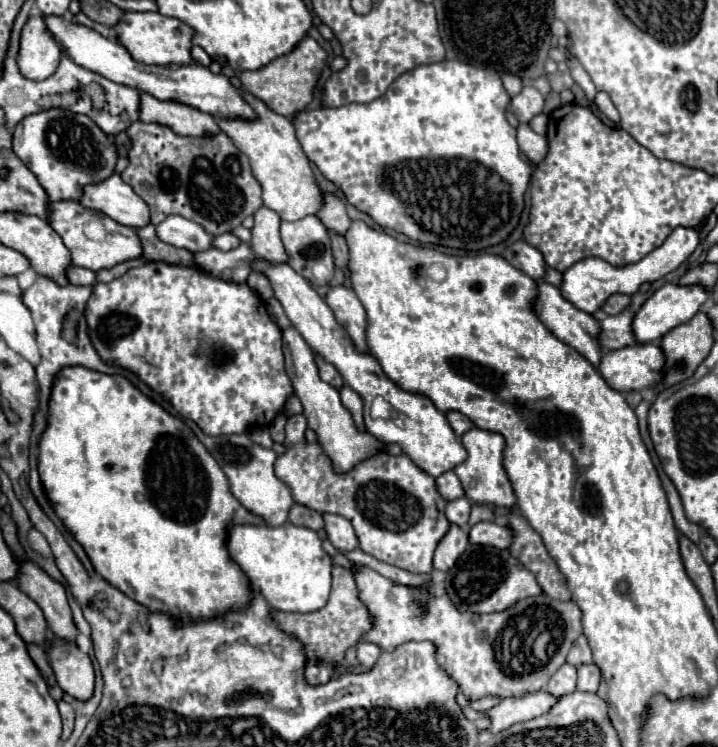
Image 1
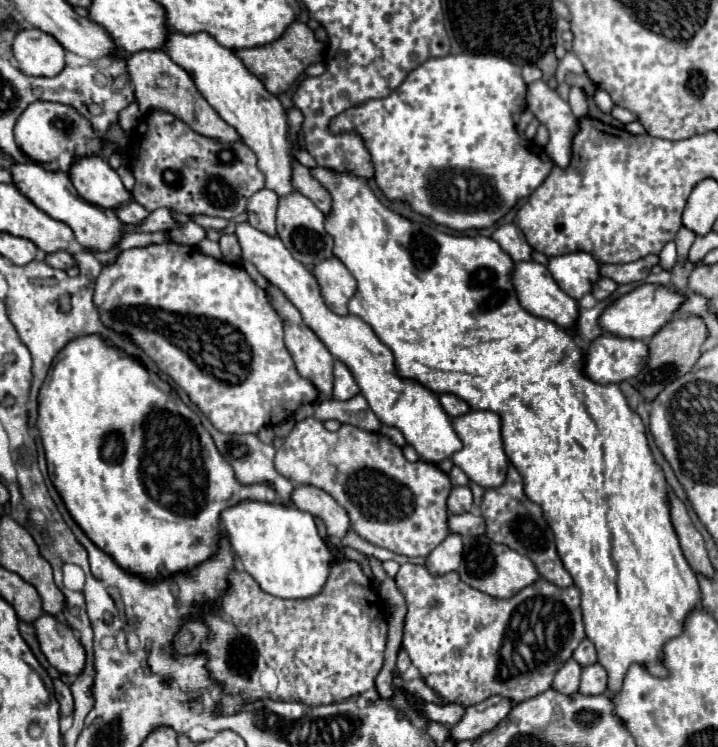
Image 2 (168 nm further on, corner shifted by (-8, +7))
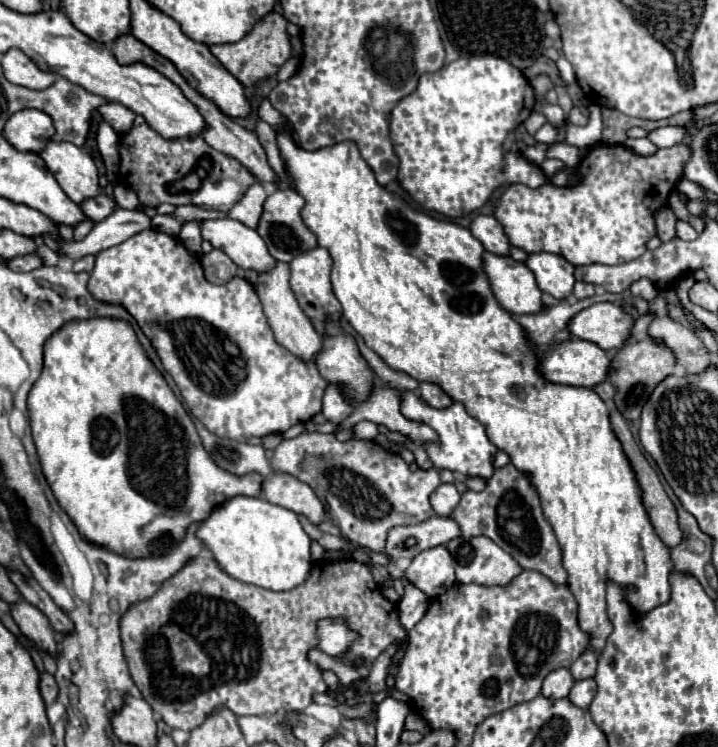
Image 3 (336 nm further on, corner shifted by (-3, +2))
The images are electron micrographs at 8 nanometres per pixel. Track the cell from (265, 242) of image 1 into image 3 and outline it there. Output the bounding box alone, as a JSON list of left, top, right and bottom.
[229,181,267,229]

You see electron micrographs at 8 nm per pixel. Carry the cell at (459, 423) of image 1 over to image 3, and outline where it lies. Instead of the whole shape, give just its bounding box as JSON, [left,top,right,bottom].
[419,383,453,409]

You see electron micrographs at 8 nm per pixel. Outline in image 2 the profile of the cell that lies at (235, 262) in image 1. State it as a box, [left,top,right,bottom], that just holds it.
[198,238,224,262]

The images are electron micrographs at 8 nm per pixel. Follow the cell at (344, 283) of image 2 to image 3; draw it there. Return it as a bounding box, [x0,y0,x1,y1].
[289,247,341,323]

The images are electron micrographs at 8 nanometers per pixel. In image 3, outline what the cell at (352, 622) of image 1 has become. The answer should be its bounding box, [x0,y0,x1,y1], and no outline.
[119,557,409,731]

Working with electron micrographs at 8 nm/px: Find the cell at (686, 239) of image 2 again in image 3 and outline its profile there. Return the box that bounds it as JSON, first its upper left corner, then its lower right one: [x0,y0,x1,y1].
[657,205,677,241]

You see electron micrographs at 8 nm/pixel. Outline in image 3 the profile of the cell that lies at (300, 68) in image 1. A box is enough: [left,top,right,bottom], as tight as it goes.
[209,11,291,85]

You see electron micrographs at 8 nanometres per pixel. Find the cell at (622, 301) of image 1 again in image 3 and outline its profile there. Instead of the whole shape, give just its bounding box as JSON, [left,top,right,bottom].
[571,281,595,299]

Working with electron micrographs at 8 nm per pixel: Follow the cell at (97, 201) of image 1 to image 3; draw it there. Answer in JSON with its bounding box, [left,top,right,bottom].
[39,141,101,203]

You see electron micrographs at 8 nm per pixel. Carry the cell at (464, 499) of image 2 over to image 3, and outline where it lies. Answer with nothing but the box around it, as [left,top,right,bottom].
[431,483,459,515]

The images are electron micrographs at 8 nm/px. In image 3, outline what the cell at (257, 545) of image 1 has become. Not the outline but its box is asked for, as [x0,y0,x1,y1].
[195,497,311,591]

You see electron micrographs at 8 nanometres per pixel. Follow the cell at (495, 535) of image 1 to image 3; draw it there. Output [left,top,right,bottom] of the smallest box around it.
[383,515,459,559]

